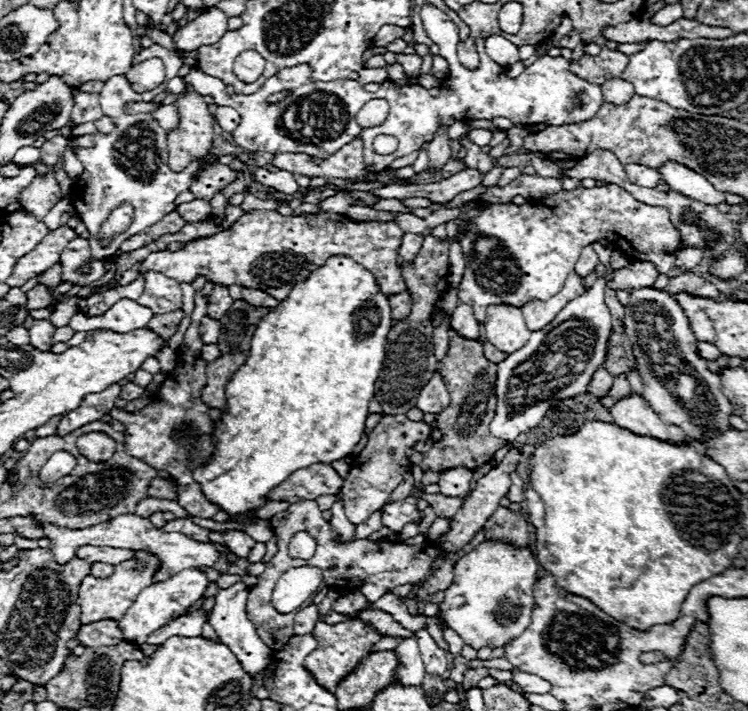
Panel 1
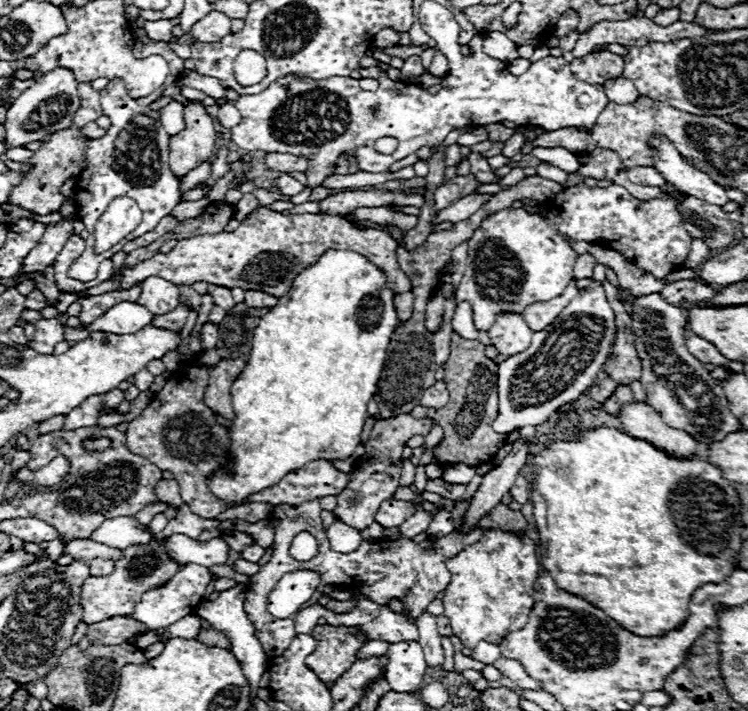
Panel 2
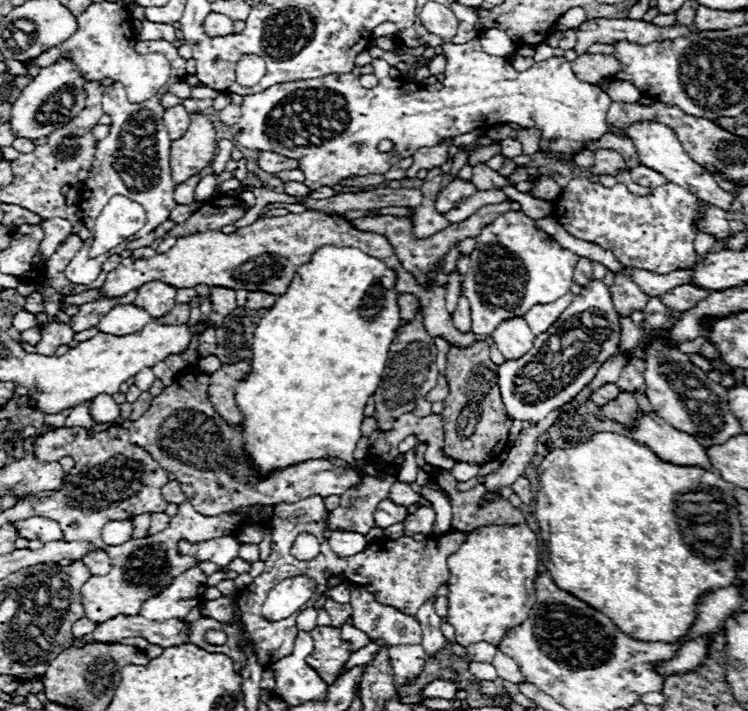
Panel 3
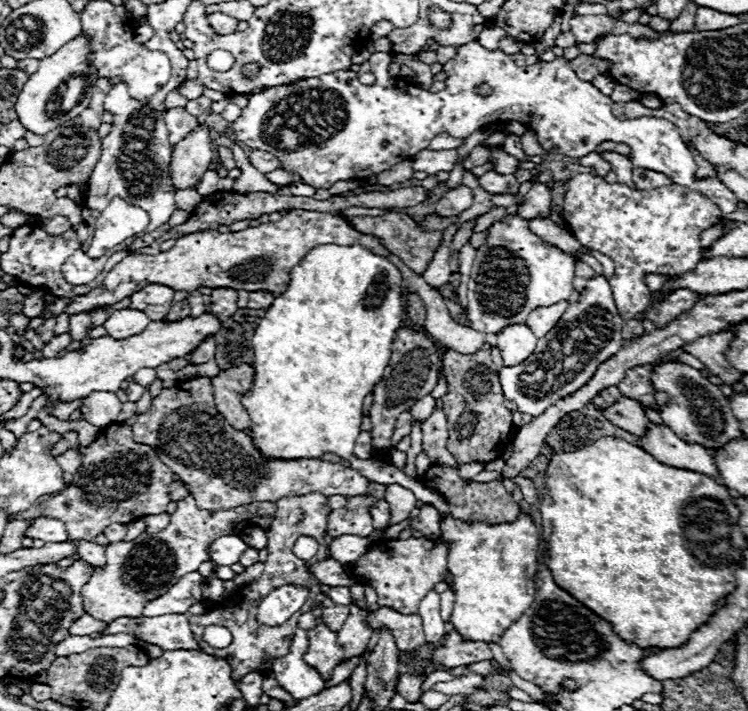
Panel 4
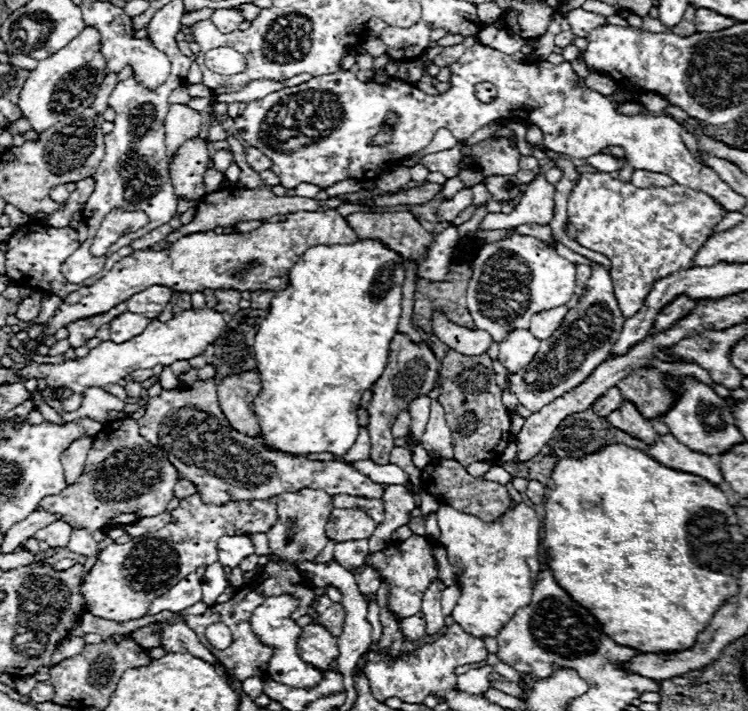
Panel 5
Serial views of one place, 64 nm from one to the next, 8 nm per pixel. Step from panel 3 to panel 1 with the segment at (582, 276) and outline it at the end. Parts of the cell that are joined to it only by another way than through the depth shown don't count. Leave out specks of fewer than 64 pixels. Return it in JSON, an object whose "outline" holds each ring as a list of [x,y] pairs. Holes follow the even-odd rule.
{"outline":[[[586,246],[586,248],[582,250],[582,254],[580,254],[580,260],[578,260],[578,264],[576,264],[574,270],[576,270],[580,276],[588,276],[598,264],[600,264],[598,254],[592,250],[592,246]]]}

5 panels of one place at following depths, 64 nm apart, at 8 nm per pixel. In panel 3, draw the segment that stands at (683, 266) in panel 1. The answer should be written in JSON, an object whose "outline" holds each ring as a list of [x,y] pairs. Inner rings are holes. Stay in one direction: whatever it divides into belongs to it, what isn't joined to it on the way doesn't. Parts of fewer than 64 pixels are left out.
{"outline":[[[698,234],[696,240],[694,240],[694,250],[696,250],[698,258],[706,256],[714,246],[716,246],[716,240],[712,236],[708,236],[708,234]]]}

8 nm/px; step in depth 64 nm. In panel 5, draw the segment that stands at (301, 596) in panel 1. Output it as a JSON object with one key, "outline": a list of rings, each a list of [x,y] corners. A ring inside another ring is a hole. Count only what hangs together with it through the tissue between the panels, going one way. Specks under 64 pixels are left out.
{"outline":[[[290,594],[282,596],[270,596],[252,612],[250,624],[253,632],[256,632],[266,644],[270,644],[276,652],[268,662],[268,676],[272,676],[276,682],[292,686],[292,688],[316,688],[322,680],[322,672],[310,664],[306,664],[298,654],[298,638],[302,634],[300,626],[290,618],[290,614],[298,608],[298,600],[294,600]]]}

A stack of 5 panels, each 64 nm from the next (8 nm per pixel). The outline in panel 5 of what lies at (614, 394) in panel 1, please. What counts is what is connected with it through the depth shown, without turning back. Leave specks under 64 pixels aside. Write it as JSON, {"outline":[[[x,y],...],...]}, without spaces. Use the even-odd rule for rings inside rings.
{"outline":[[[628,400],[624,404],[620,404],[620,408],[616,408],[614,412],[610,412],[608,420],[610,420],[610,424],[614,424],[614,428],[624,430],[624,432],[636,436],[638,440],[642,440],[646,444],[654,442],[656,436],[658,436],[656,430],[652,428],[652,424]]]}

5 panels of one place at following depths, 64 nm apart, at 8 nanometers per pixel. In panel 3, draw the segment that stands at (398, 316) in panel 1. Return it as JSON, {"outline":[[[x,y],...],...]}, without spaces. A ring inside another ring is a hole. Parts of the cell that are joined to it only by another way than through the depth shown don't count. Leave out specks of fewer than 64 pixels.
{"outline":[[[400,294],[398,296],[398,308],[402,314],[402,320],[412,320],[418,310],[418,298],[414,294]]]}

